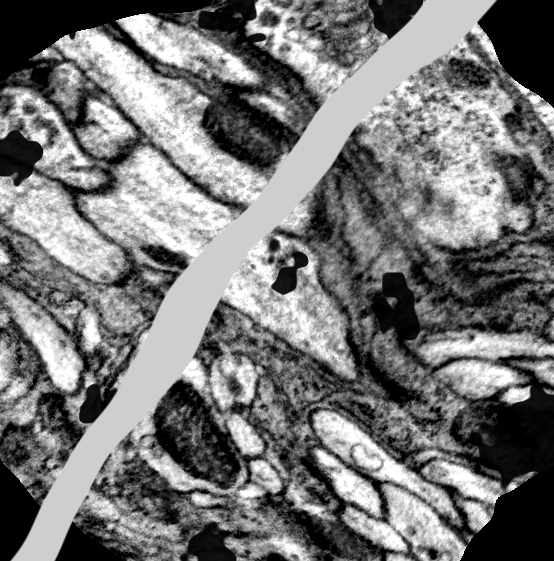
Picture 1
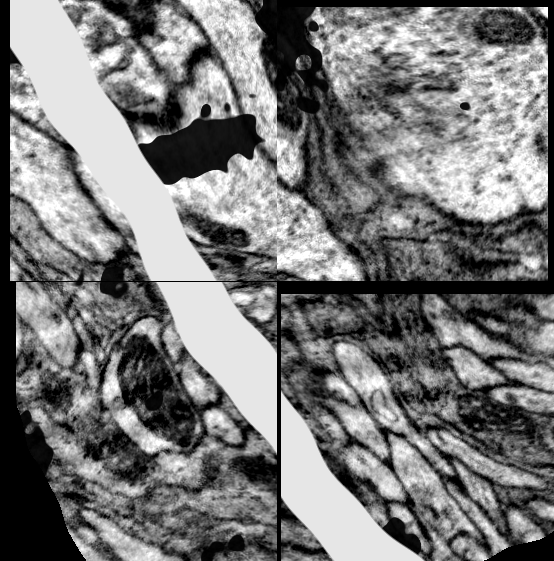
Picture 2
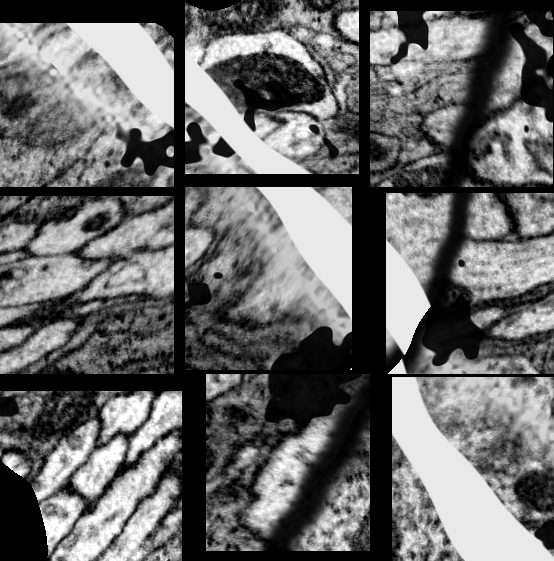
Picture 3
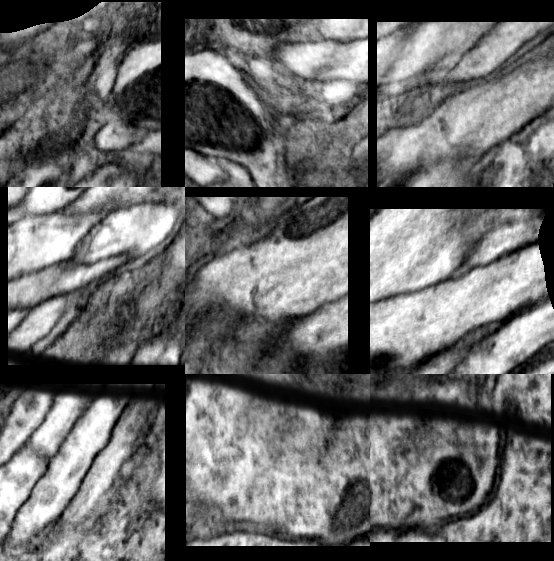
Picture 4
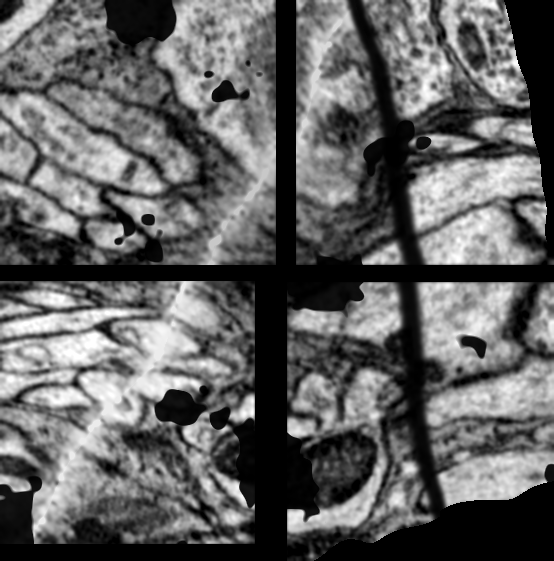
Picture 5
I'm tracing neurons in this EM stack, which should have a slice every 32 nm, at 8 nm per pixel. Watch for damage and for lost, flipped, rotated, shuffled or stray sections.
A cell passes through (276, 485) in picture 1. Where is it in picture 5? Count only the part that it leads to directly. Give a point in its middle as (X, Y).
(200, 433)

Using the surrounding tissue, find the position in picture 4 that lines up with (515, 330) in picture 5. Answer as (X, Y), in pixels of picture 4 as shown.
(480, 174)

